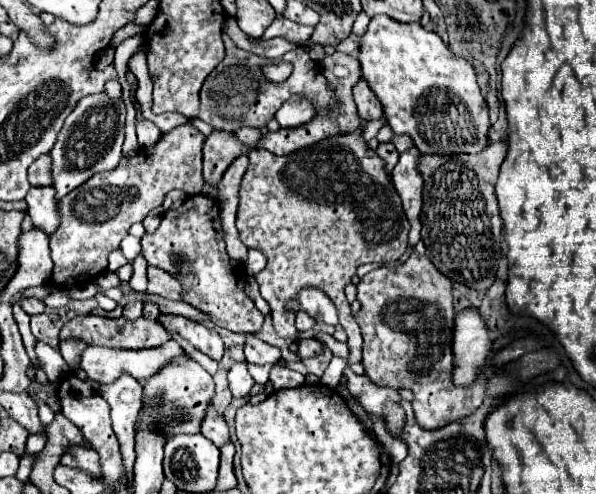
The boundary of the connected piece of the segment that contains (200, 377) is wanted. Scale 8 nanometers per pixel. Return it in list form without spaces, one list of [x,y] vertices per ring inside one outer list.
[[[183,355],[183,357],[175,357],[175,361],[167,363],[159,373],[155,373],[155,377],[151,377],[145,385],[147,389],[147,397],[155,395],[155,393],[163,393],[163,431],[167,437],[173,437],[177,433],[199,433],[199,425],[203,421],[203,413],[207,409],[207,405],[211,403],[213,391],[215,391],[215,383],[213,377],[199,365],[195,363],[191,357]]]

